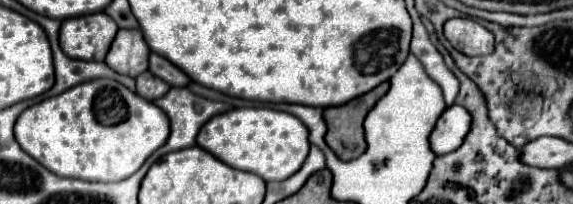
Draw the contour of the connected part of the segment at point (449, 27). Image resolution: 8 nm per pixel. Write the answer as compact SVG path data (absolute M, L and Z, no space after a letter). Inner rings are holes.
M467 17L445 21L443 35L463 55L489 55L495 45L491 31Z

